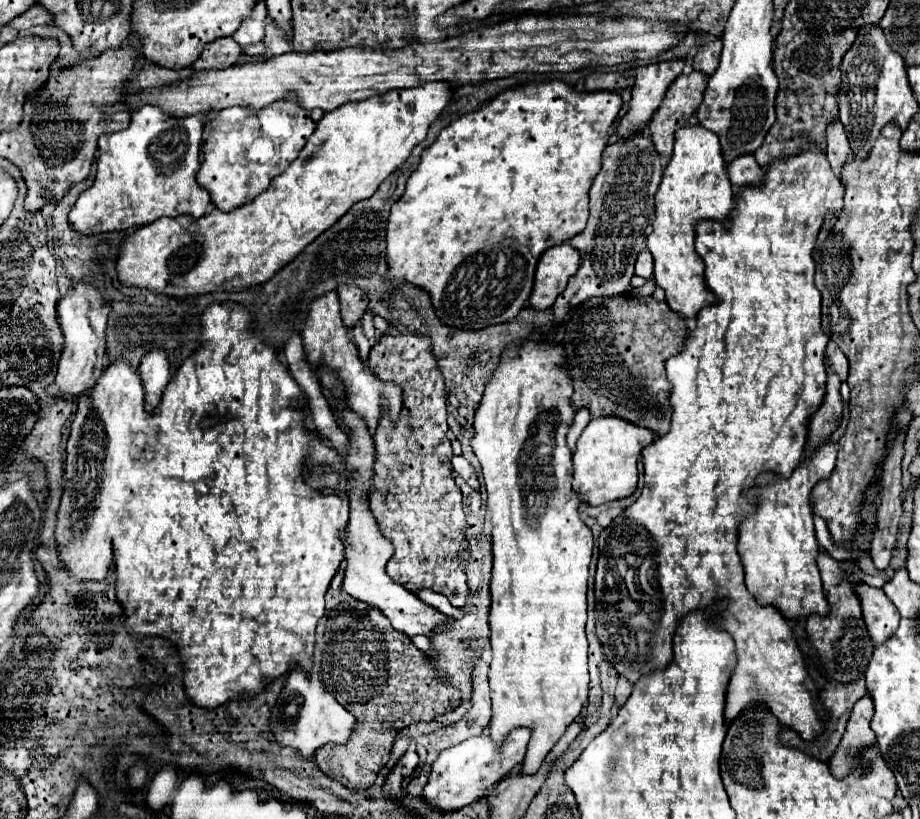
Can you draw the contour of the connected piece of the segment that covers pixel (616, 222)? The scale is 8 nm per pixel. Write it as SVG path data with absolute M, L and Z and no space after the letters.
M646 128L630 134L628 138L620 138L616 144L608 144L604 150L604 158L602 158L602 170L596 176L592 188L590 188L590 218L586 228L576 234L570 244L576 246L576 250L582 256L580 262L580 270L576 272L576 276L570 278L566 290L556 298L554 304L554 316L556 322L564 318L564 314L584 302L586 298L592 296L614 296L614 294L626 294L628 290L632 290L630 286L630 278L634 274L634 262L636 256L646 250L646 236L652 232L652 218L654 218L654 194L656 188L660 184L660 176L662 176L662 158L656 152Z

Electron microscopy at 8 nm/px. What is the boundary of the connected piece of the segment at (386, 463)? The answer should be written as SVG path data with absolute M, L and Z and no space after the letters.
M400 328L396 334L382 334L382 338L372 346L368 356L368 368L382 380L394 380L400 384L404 402L402 414L398 422L382 420L376 428L376 462L374 462L374 490L370 492L370 510L374 518L378 518L378 526L394 546L394 554L388 560L386 572L394 582L400 582L410 592L420 588L430 588L434 592L444 594L452 606L464 606L464 596L468 592L466 574L458 564L458 550L466 546L464 540L464 512L462 512L462 494L454 482L452 474L452 448L446 436L448 432L448 412L446 412L446 390L444 376L440 368L436 368L436 358L432 354L430 338L422 334L410 332L408 328Z

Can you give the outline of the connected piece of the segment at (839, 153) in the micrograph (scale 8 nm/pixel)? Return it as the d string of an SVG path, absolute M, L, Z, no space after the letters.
M838 120L828 124L826 154L828 154L828 160L832 164L832 170L840 176L840 170L842 170L844 162L848 160L848 156L852 154L852 150L848 148L848 138L844 134L844 124L838 122Z

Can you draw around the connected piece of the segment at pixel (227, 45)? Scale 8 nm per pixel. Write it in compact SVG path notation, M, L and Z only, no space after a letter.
M218 38L202 50L200 58L192 64L194 70L224 70L236 64L242 48L232 38Z

